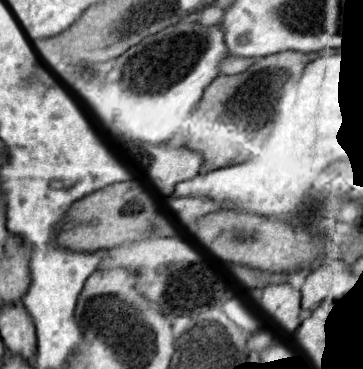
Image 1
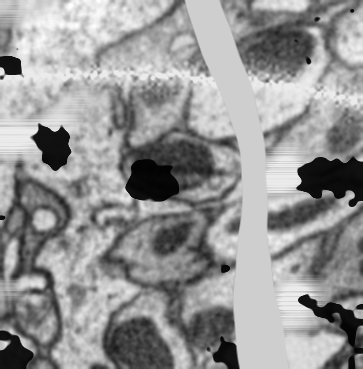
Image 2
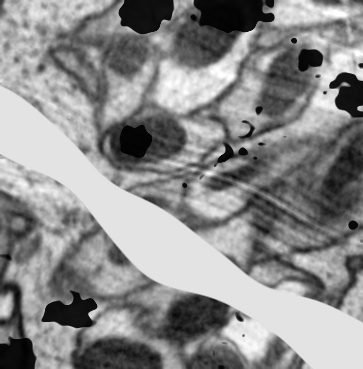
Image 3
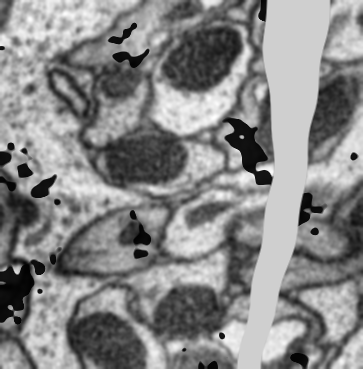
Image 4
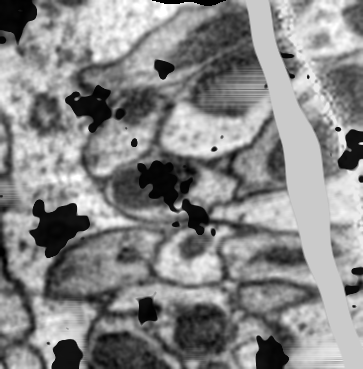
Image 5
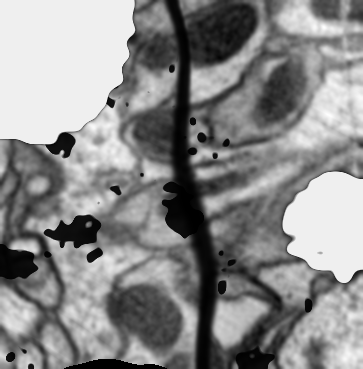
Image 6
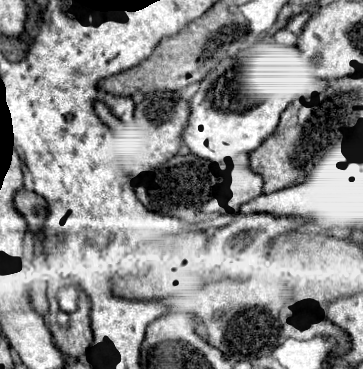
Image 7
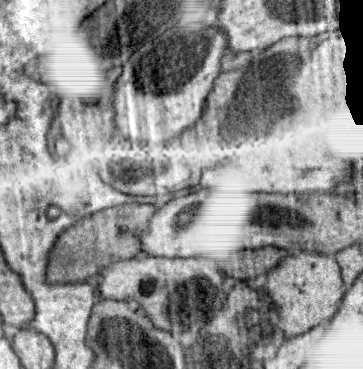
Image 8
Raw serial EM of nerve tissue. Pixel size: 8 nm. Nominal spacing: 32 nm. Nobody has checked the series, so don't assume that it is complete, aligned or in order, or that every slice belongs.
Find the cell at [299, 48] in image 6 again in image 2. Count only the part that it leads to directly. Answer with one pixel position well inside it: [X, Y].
[326, 137]

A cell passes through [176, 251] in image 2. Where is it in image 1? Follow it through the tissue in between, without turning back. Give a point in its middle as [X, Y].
[127, 212]

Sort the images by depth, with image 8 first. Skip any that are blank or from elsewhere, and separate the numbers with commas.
8, 5, 1, 7, 4, 3, 6, 2

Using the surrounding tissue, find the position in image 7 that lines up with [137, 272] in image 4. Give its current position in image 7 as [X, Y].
[201, 293]

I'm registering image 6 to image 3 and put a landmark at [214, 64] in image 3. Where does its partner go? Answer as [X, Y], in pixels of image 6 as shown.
[218, 65]

